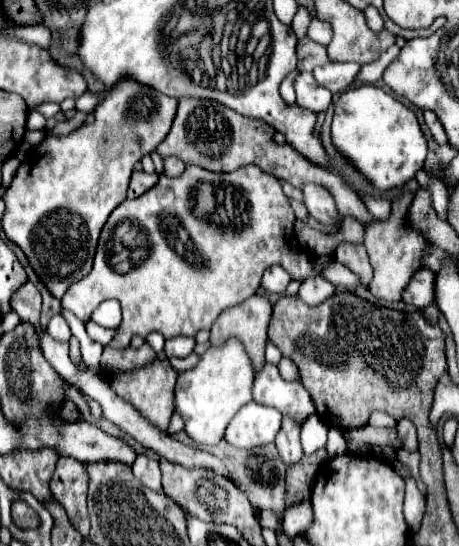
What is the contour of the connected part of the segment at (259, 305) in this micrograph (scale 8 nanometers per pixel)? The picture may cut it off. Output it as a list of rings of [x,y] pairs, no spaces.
[[[256,293],[248,297],[248,301],[220,313],[212,325],[210,345],[222,345],[228,337],[238,337],[244,343],[254,369],[260,371],[264,365],[264,345],[268,339],[266,331],[270,315],[272,303],[266,299],[266,295]]]

